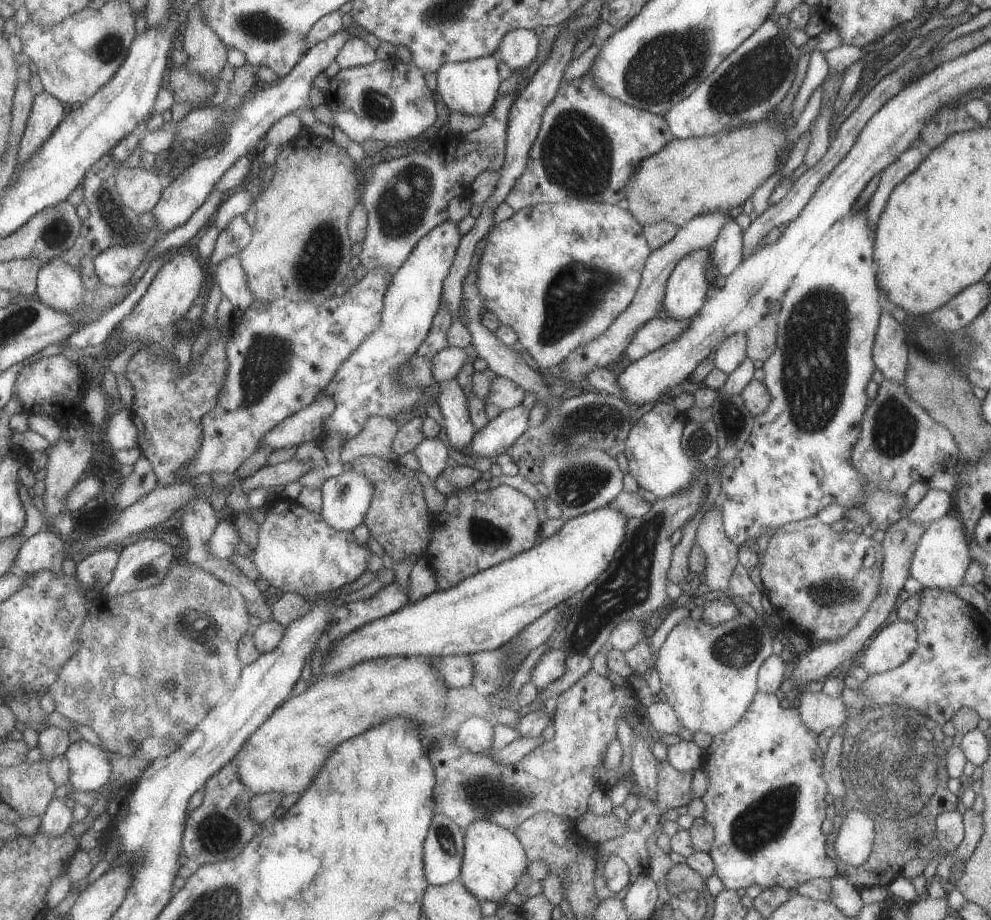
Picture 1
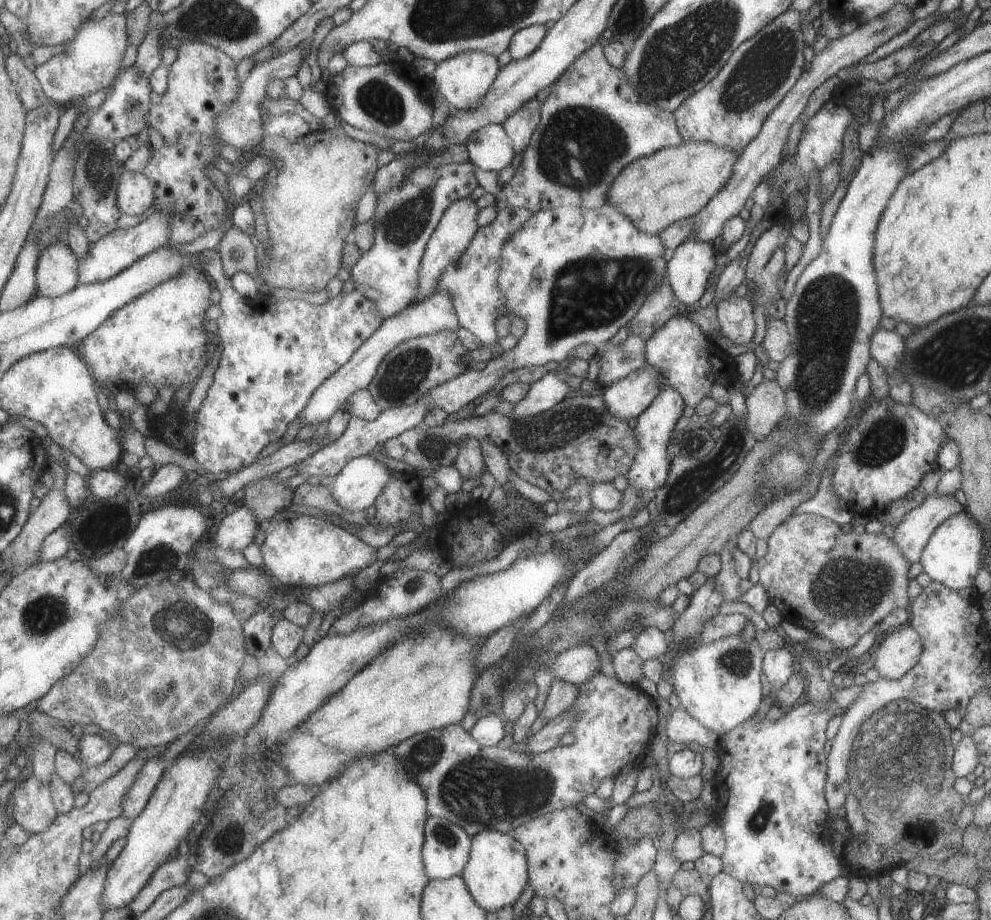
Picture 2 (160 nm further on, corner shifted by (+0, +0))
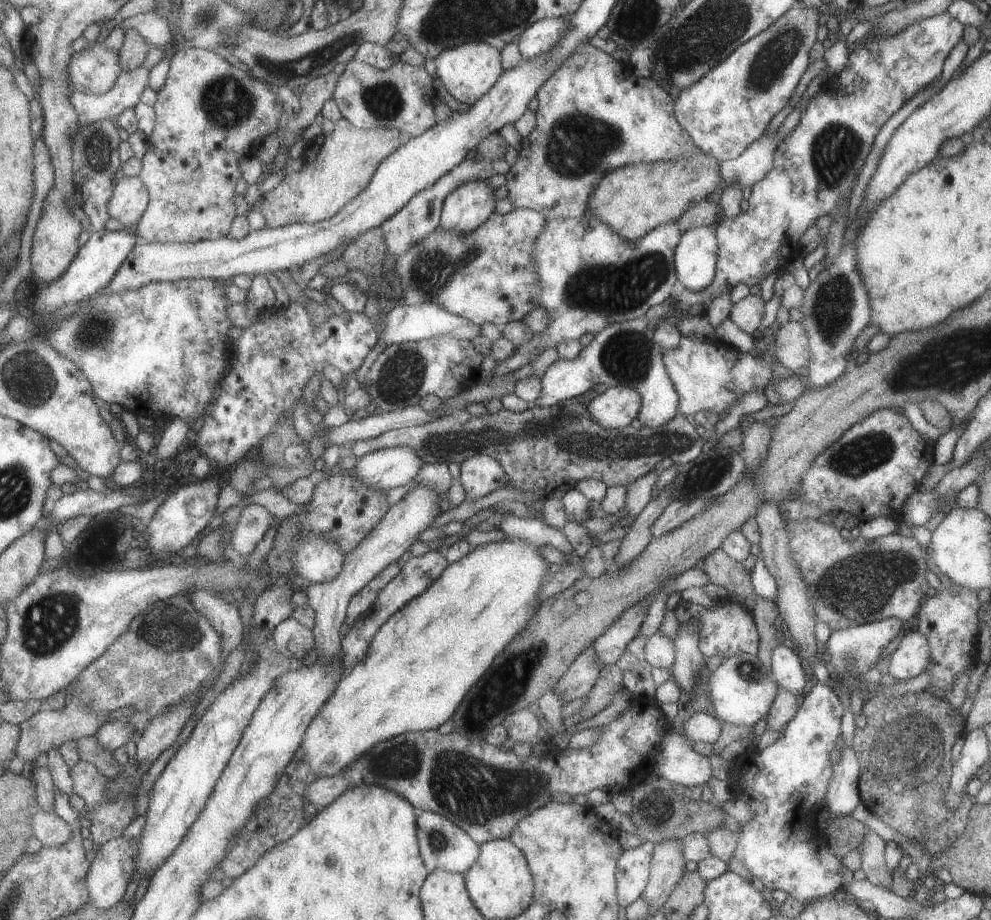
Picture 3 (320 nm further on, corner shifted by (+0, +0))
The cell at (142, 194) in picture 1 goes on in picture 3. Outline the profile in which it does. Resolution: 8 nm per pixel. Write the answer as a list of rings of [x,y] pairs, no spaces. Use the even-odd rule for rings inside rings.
[[[120,175],[108,209],[112,218],[120,221],[125,228],[131,228],[144,217],[149,203],[148,186],[140,176]]]

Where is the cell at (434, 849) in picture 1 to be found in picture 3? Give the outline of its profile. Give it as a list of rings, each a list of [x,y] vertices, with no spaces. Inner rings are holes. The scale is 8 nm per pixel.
[[[415,810],[415,832],[423,864],[428,871],[435,869],[464,874],[477,860],[479,845],[456,824],[432,810]]]

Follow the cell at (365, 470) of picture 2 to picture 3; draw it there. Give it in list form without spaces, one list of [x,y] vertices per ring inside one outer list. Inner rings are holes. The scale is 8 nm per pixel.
[[[406,446],[384,448],[359,457],[352,468],[354,476],[364,485],[385,489],[415,481],[424,462]]]

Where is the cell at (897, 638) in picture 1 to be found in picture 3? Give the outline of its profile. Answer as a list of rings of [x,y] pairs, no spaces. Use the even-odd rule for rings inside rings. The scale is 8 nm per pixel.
[[[907,632],[887,662],[889,675],[904,681],[926,670],[930,659],[927,639],[919,632]]]

